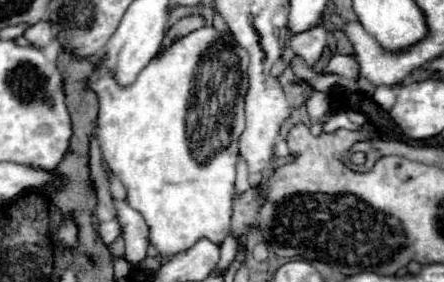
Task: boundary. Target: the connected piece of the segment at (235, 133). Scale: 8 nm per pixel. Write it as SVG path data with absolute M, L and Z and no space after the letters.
M202 27L176 39L164 53L158 53L130 87L118 87L112 75L88 79L88 87L98 95L100 103L94 131L104 161L122 181L126 203L144 217L148 225L148 243L160 257L188 251L200 239L222 245L230 235L236 153L238 137L244 131L244 95L248 89L246 65L248 55L240 45L228 43L214 27Z

